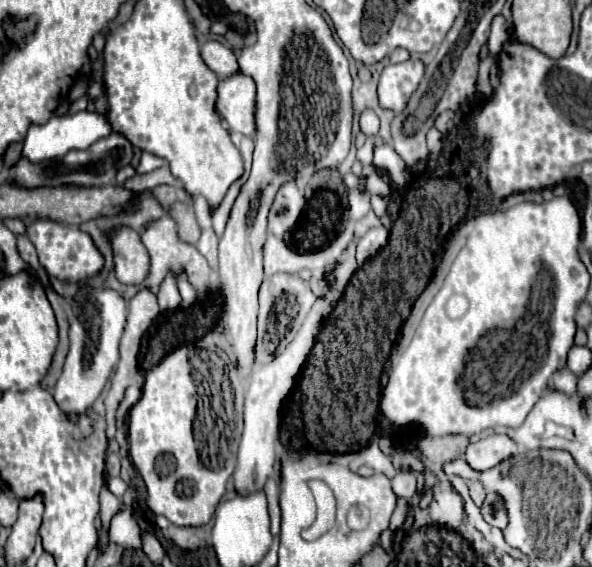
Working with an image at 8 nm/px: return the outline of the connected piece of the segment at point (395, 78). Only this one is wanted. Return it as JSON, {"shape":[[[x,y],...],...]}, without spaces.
{"shape":[[[408,59],[404,63],[384,67],[378,83],[380,105],[392,109],[394,113],[400,113],[406,107],[408,97],[416,91],[422,75],[424,65],[418,59]]]}

